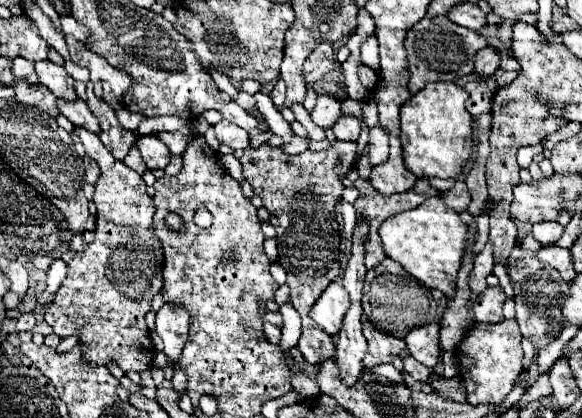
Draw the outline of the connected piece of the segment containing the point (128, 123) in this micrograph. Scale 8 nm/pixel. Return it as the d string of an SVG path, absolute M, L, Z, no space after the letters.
M120 108L120 110L116 112L116 116L118 116L118 122L120 122L126 130L130 130L130 132L134 132L134 130L140 126L140 122L146 120L144 116L130 112L128 108Z

